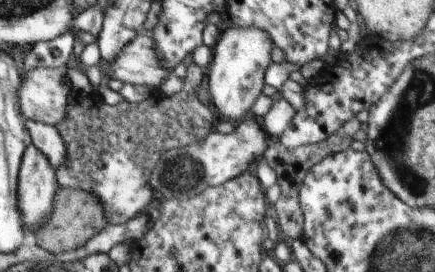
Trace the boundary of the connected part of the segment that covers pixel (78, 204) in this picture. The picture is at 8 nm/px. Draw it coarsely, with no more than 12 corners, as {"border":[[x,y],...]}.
{"border":[[60,187],[34,235],[57,256],[81,249],[110,222],[97,195]]}

